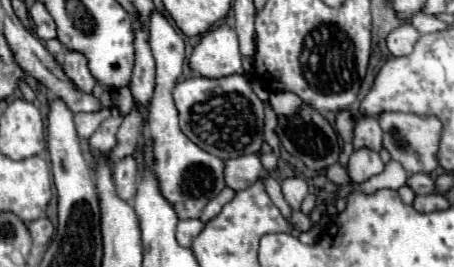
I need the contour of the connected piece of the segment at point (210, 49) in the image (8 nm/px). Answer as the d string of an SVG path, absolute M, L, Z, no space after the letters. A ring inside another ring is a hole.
M219 25L209 31L189 57L189 65L197 75L209 79L219 79L233 73L243 75L235 29L229 25Z

